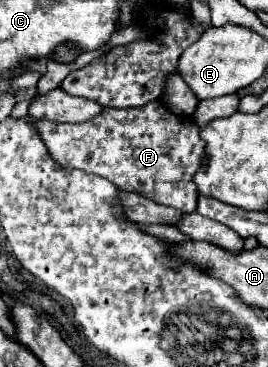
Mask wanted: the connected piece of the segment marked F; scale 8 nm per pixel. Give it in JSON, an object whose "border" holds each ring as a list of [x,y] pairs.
{"border":[[[162,101],[126,111],[104,107],[100,115],[84,123],[34,121],[34,127],[38,127],[38,135],[42,135],[50,157],[62,163],[62,167],[100,175],[122,191],[146,195],[154,203],[174,207],[182,213],[196,211],[198,193],[192,177],[204,157],[200,127],[192,117],[174,115]]]}

